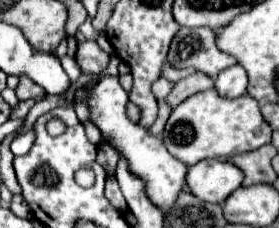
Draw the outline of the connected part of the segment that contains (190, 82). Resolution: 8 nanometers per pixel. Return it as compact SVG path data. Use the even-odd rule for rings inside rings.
M194 72L194 74L182 78L180 82L176 82L174 90L166 96L166 102L172 108L176 108L176 104L186 100L188 96L192 96L196 92L202 92L202 90L208 90L208 88L214 88L214 80L208 78L208 76L202 76L202 72Z

